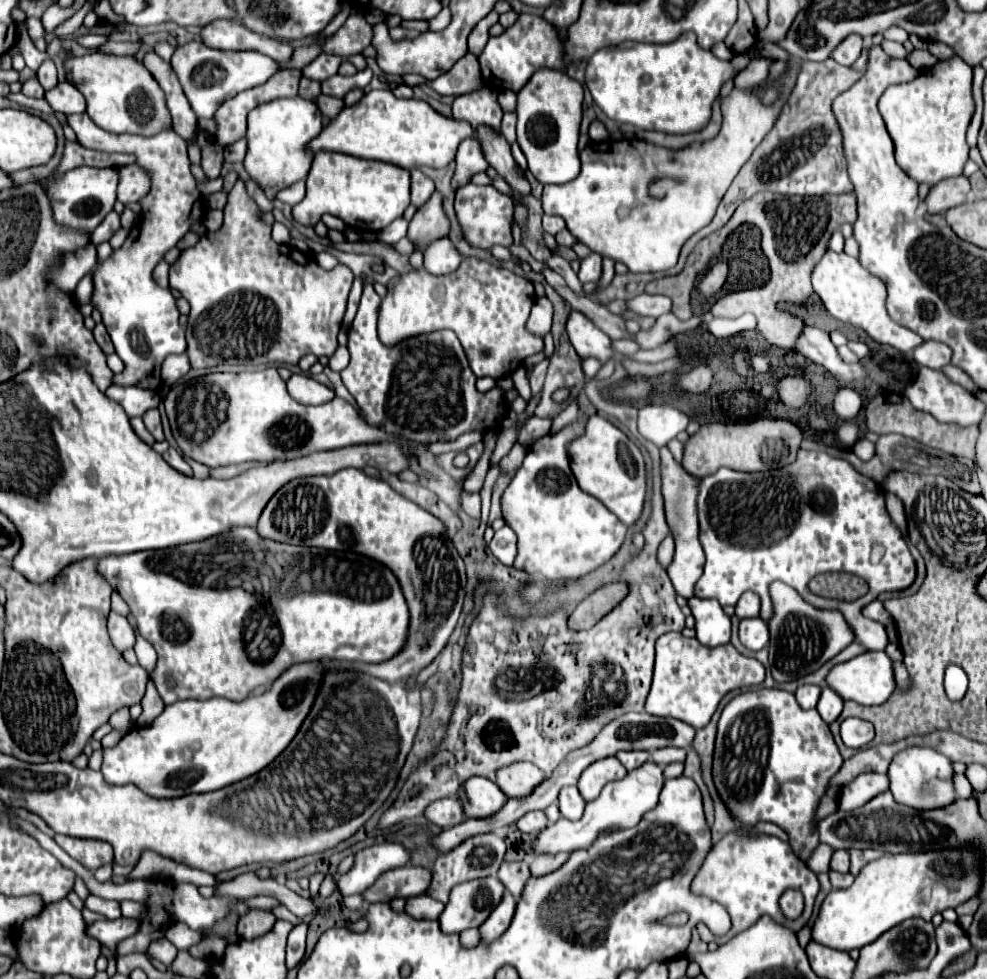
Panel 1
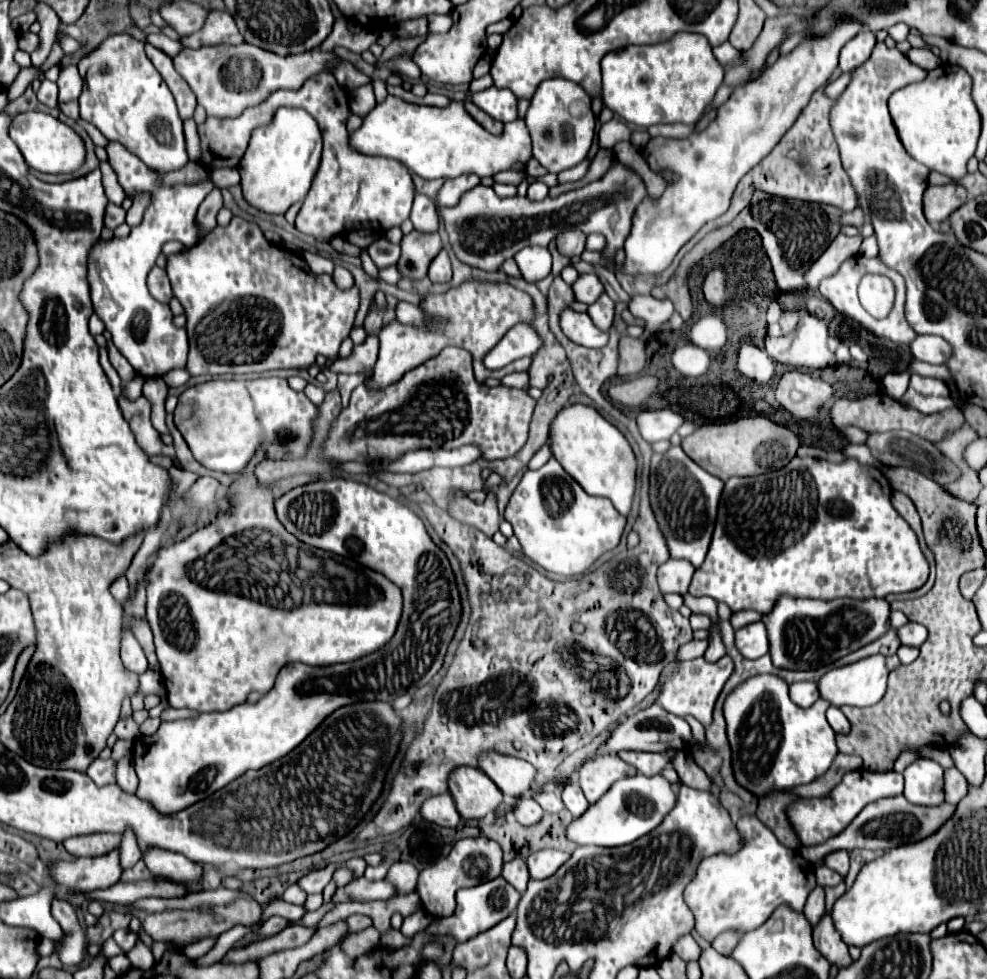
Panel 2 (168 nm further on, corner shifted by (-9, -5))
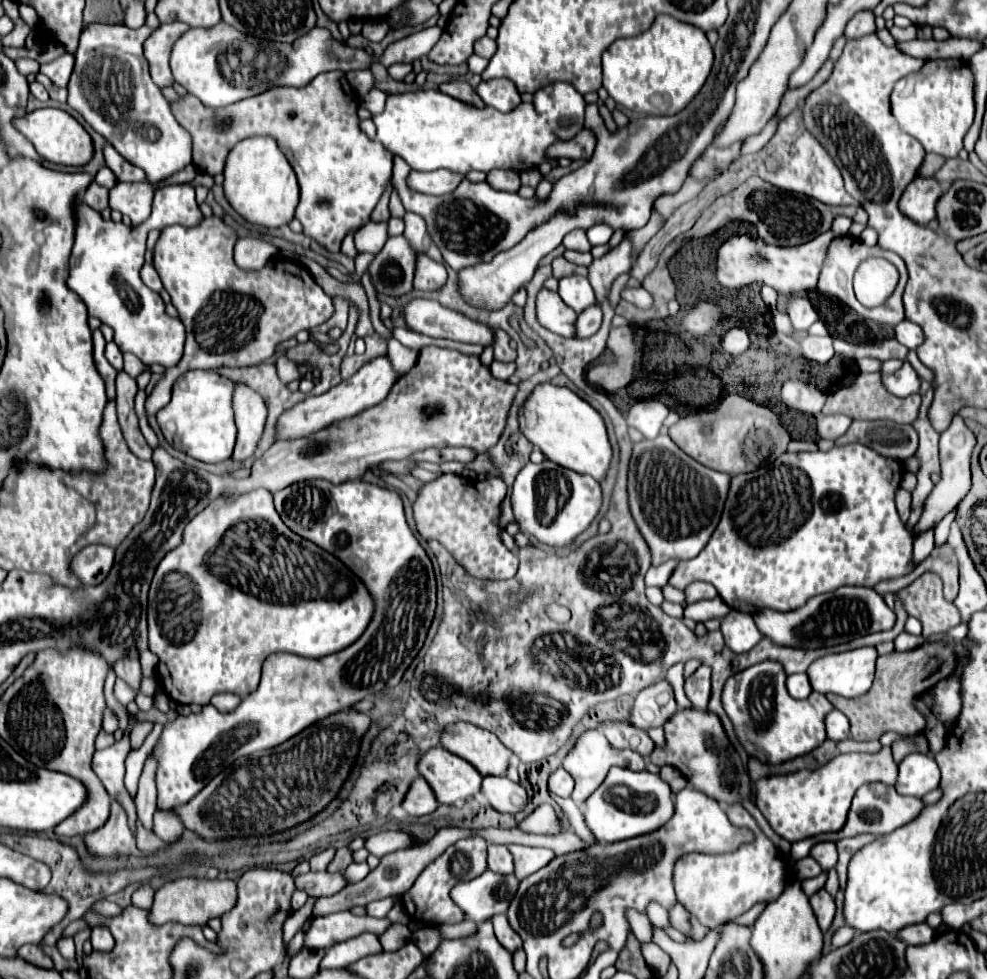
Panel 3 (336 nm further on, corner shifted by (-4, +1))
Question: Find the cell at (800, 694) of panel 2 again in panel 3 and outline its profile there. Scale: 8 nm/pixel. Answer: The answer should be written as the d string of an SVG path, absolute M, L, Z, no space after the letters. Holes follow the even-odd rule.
M797 673L787 677L787 691L795 699L807 699L811 695L811 685L807 679L807 673Z

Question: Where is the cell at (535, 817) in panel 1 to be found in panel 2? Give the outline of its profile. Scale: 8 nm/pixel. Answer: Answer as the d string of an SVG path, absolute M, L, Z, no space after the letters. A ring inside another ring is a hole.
M520 795L512 803L512 815L516 817L518 823L530 827L530 825L534 825L534 823L538 823L542 819L544 811L530 795Z

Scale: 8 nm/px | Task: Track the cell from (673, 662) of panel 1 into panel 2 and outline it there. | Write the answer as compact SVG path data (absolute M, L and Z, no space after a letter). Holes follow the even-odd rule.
M728 655L716 663L708 663L708 661L704 661L704 657L700 657L700 659L680 663L680 665L670 665L664 669L662 679L660 679L662 691L660 691L658 703L674 715L680 715L680 717L694 715L704 727L708 727L712 723L714 703L716 703L726 679L732 675L732 671L734 671L734 665Z

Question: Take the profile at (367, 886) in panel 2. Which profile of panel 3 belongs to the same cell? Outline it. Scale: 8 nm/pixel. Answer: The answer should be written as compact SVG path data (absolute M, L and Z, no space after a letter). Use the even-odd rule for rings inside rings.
M309 871L295 879L295 887L303 889L309 897L331 897L339 893L347 885L343 873L327 873L327 871Z

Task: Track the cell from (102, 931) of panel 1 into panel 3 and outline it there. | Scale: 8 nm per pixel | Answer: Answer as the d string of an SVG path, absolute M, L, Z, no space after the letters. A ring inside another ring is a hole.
M177 879L167 885L163 885L155 893L153 907L149 909L149 921L153 925L165 925L169 921L181 923L181 925L207 925L209 919L221 917L229 909L237 905L237 883L235 881L219 881L219 879Z

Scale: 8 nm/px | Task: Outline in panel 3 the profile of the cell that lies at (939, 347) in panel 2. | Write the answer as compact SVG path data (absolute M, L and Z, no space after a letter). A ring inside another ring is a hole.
M903 319L897 327L895 327L895 339L905 345L907 349L917 349L917 345L921 345L921 341L925 341L923 329L915 323L911 323L909 319Z

